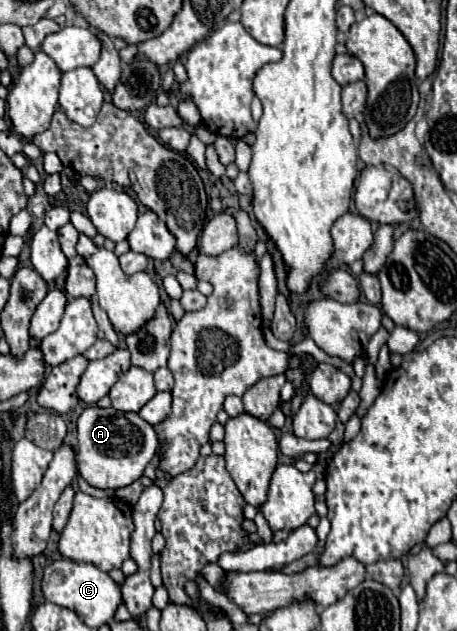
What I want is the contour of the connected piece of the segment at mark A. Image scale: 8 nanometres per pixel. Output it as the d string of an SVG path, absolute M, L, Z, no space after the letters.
M88 407L78 417L78 471L98 489L120 489L144 475L158 447L158 435L138 413L122 413L100 407Z

